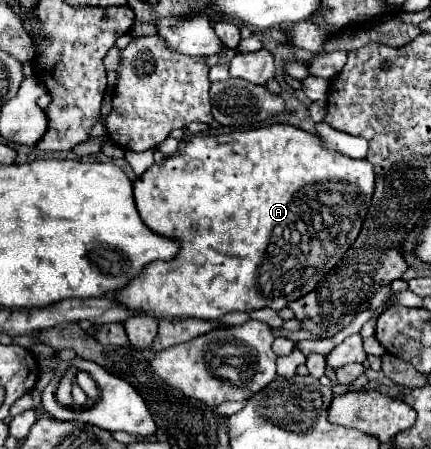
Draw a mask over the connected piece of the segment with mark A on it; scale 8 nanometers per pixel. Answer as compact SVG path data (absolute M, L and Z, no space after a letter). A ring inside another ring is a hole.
M271 124L255 130L235 131L231 134L219 134L219 136L211 136L211 134L191 136L187 142L181 142L179 150L173 156L167 156L161 164L153 164L133 184L135 204L143 222L157 234L177 238L181 242L181 250L169 262L153 262L145 266L141 276L117 294L117 300L127 304L129 308L141 310L155 318L217 320L227 312L251 312L265 306L273 310L281 310L289 302L299 300L301 296L311 292L317 286L317 282L341 260L341 256L345 256L347 248L355 242L355 236L359 236L359 228L363 226L367 208L371 204L373 188L375 188L375 172L367 160L353 160L339 152L331 152L329 148L323 146L323 140L317 138L317 134L309 134L297 126Z

